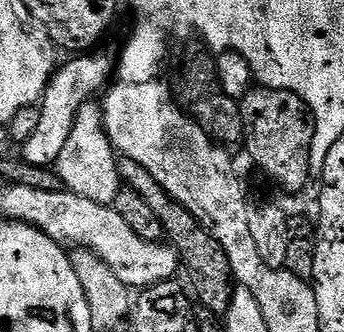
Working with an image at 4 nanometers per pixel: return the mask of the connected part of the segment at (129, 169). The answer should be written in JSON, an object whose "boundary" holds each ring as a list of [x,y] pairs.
{"boundary":[[[123,161],[118,164],[122,182],[139,193],[160,219],[164,234],[170,246],[177,252],[180,262],[187,267],[191,285],[201,301],[200,306],[216,315],[229,311],[233,292],[233,278],[230,261],[222,245],[209,231],[201,226],[187,208],[179,205],[153,178],[143,165]]]}

